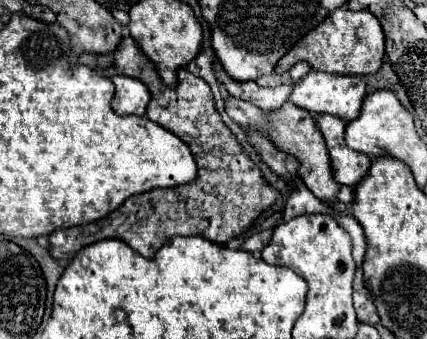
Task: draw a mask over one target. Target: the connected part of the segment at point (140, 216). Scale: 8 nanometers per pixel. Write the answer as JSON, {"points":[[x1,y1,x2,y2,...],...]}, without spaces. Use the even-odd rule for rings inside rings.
{"points":[[128,33,122,35,122,41,112,57,114,63,110,67,96,67,96,71,104,77,128,75,146,83,152,95,146,117,172,131,190,147,198,165,198,177,196,181,182,185,180,189,154,189,128,197,116,211,94,223,78,225,72,229,56,229,48,237,50,255,56,261,70,261,82,247,88,247,102,239,120,239,146,259,152,259,156,251,176,235,202,235,214,243,224,245,232,237,244,233,246,227,278,199,278,191,264,181,260,169,246,157,236,137,220,119,210,87,204,83,204,79,192,75,184,67,178,69,176,87,164,85,154,65,146,57,142,57,142,51,138,51,134,39]]}

